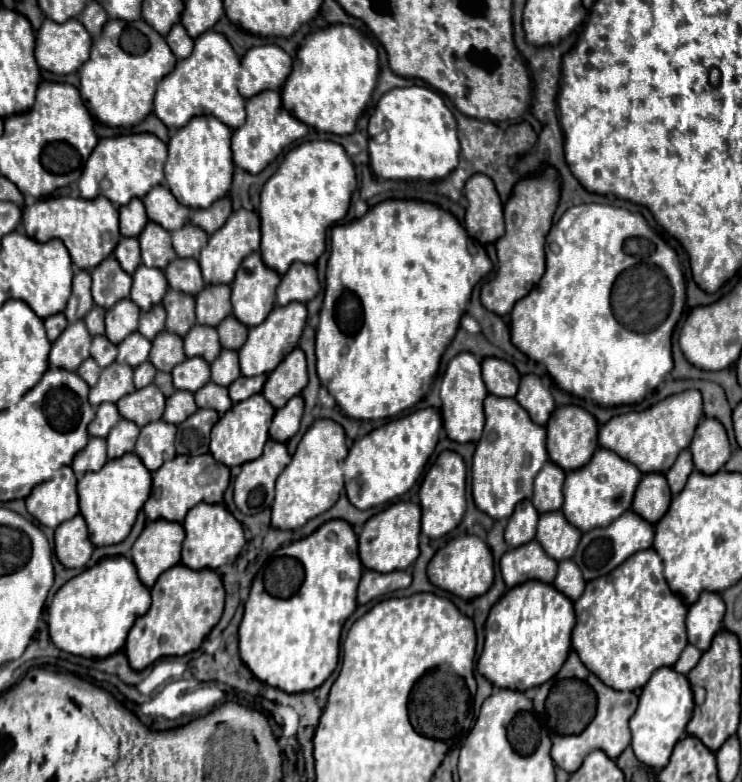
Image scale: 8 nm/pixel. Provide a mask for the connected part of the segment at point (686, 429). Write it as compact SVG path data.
M685 390L641 412L627 412L613 416L599 428L599 446L621 454L621 458L633 462L643 474L667 472L673 466L677 454L685 450L693 438L695 426L703 416L703 398L699 390Z

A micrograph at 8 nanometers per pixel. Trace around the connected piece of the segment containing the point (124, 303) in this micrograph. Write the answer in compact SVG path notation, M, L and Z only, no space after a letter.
M123 298L119 300L111 310L107 310L107 316L105 316L105 326L107 326L107 332L105 336L113 342L113 344L119 344L123 338L127 338L133 330L137 330L137 320L139 320L139 306L129 300L129 298Z

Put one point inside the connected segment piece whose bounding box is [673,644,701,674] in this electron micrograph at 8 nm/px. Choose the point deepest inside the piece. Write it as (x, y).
(690, 656)

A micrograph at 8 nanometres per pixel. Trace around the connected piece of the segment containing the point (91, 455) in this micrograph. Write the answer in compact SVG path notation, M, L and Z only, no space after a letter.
M89 438L87 446L75 454L73 458L73 472L77 474L77 478L85 472L93 472L93 470L101 470L101 466L105 466L107 462L107 454L105 454L105 438Z

